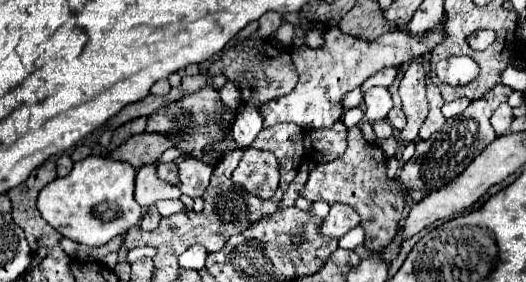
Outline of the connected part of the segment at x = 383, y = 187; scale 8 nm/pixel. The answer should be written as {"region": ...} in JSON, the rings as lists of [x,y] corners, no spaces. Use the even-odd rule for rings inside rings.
{"region":[[[358,126],[348,130],[348,148],[340,158],[326,164],[316,164],[310,170],[302,196],[312,202],[324,200],[330,206],[334,202],[350,204],[362,218],[362,228],[366,234],[364,246],[374,252],[380,252],[394,238],[404,212],[404,190],[400,182],[388,180],[384,152],[378,148],[378,144],[366,142]]]}

